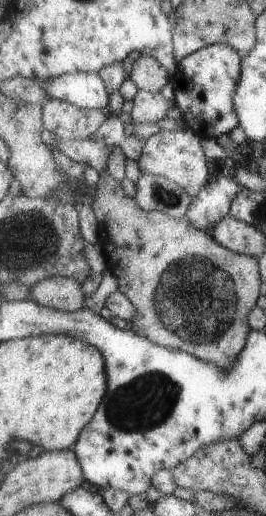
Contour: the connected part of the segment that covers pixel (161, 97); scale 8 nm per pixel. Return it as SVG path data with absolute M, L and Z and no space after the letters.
M143 89L134 100L134 122L159 124L165 117L170 117L169 109L179 108L175 99L167 92L154 93Z

